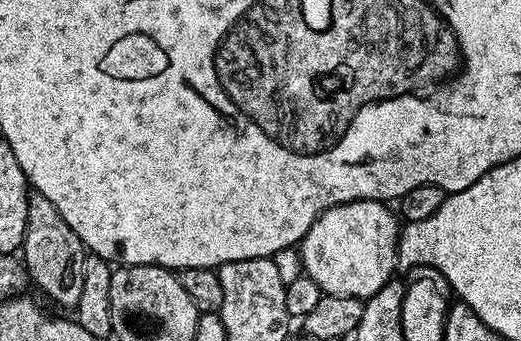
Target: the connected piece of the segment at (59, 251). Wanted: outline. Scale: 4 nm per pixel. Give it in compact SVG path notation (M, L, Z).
M38 194L28 195L29 218L21 249L21 259L27 266L30 283L35 284L55 304L73 310L81 302L81 290L85 287L85 262L87 247L77 238L73 226L61 218L57 206L49 198Z

